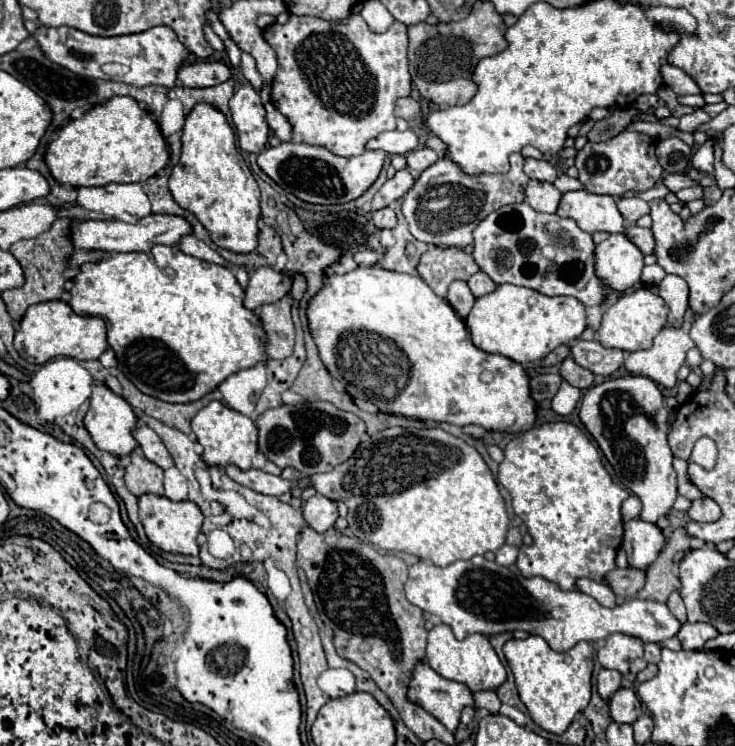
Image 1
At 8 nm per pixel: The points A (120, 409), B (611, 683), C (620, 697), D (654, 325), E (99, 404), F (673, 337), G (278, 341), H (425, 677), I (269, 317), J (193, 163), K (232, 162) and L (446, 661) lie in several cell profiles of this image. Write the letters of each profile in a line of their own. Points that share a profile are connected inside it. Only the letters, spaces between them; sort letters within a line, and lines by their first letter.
A E
B
C
D
F
G I
H
J K
L

